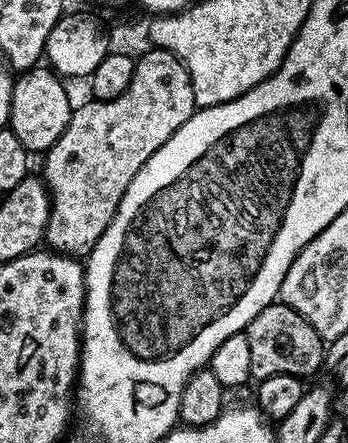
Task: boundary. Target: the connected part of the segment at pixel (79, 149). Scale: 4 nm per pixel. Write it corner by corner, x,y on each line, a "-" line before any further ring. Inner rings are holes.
160,47
150,50
135,59
133,81
121,97
76,106
65,133
45,153
41,178
51,193
45,243
56,253
72,257
91,254
141,165
197,110
183,60

